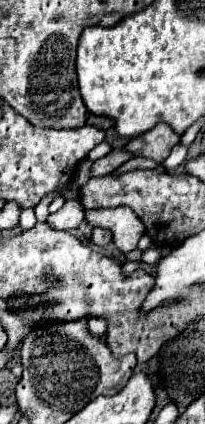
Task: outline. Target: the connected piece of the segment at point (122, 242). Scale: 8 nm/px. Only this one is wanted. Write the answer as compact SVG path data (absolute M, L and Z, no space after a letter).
M126 206L118 208L98 208L88 210L86 220L93 227L106 228L114 236L114 246L120 252L130 252L136 248L140 236L146 232L142 220Z

